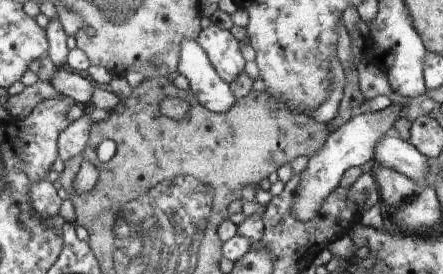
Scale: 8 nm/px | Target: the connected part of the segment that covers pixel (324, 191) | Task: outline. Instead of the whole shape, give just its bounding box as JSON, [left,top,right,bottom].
[294,104,407,222]

